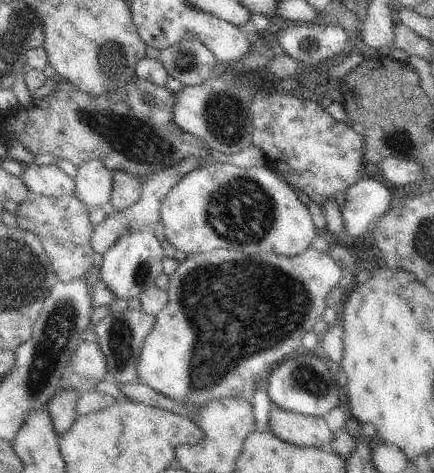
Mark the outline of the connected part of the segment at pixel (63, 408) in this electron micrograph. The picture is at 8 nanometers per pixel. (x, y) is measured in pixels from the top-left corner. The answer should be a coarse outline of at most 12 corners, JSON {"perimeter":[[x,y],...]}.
{"perimeter":[[60,389],[47,409],[59,437],[75,425],[80,394]]}

